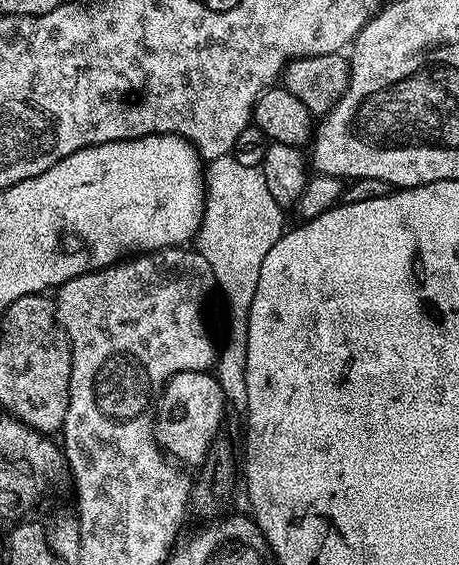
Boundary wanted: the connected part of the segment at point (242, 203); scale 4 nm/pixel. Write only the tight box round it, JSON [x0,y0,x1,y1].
[195,154,285,413]

